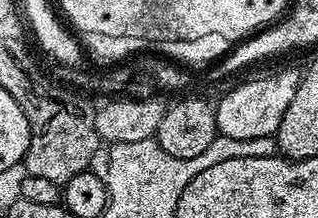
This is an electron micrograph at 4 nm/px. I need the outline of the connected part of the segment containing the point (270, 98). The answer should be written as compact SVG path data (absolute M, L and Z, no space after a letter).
M277 69L274 73L265 73L262 77L253 77L234 89L229 89L216 102L217 132L220 136L250 141L260 137L272 138L276 134L279 123L283 123L283 115L291 99L295 99L295 91L301 82L301 73L293 69Z

